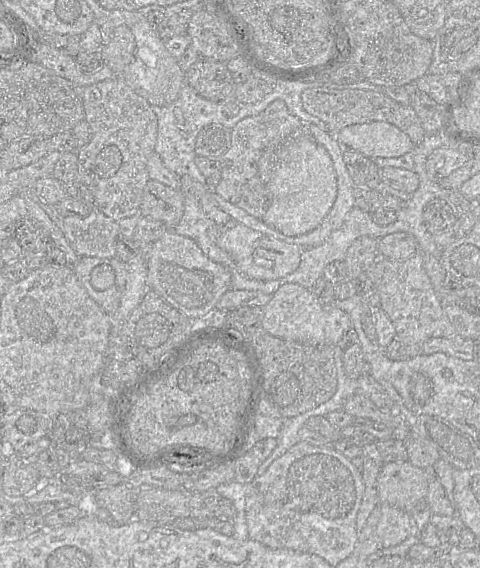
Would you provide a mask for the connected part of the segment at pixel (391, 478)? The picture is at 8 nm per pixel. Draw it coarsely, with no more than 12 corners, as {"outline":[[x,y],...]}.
{"outline":[[384,463],[379,503],[406,512],[426,501],[427,471]]}

